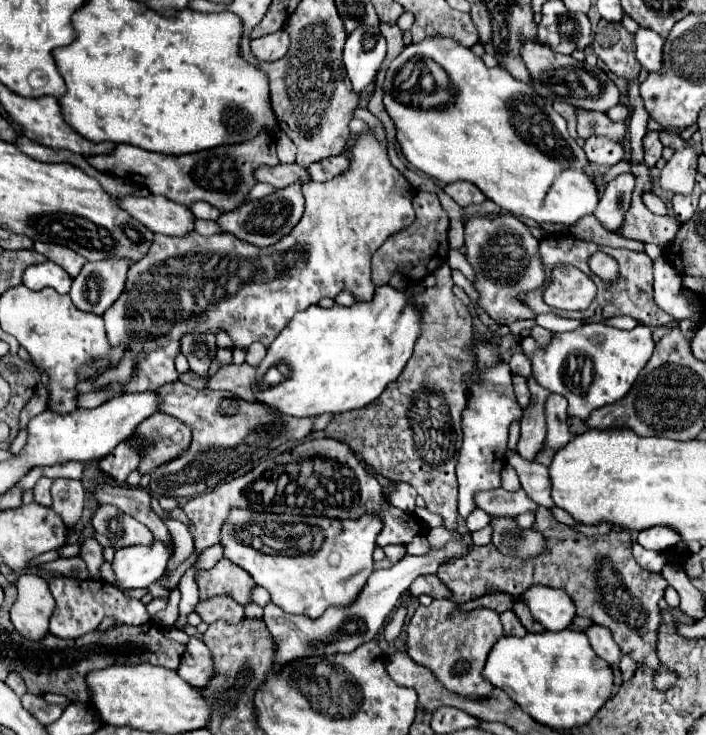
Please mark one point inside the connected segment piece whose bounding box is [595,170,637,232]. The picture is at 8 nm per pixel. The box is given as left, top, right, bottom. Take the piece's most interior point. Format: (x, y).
(615, 201)

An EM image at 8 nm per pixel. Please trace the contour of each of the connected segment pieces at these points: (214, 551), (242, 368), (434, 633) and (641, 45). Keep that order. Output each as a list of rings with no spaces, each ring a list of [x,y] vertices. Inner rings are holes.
[[[217,544],[217,546],[207,548],[207,550],[201,554],[199,564],[201,564],[203,570],[207,570],[207,568],[211,568],[211,566],[213,566],[217,560],[221,560],[221,558],[223,558],[223,552],[221,552],[221,548],[219,548],[219,544]]]
[[[247,362],[243,364],[231,364],[225,368],[219,368],[217,374],[209,380],[211,390],[227,390],[237,396],[241,396],[247,402],[257,402],[253,396],[253,376],[257,372],[257,366],[249,366]]]
[[[433,600],[429,606],[419,606],[407,626],[407,654],[417,664],[425,664],[425,668],[433,670],[451,692],[479,700],[491,692],[491,684],[483,676],[483,666],[487,654],[501,636],[503,628],[499,614],[491,608],[461,610],[453,600]],[[461,660],[469,660],[469,668],[455,672]]]
[[[639,26],[633,40],[635,40],[635,50],[637,50],[637,60],[641,62],[641,66],[649,72],[659,72],[657,68],[661,68],[663,38],[657,36],[657,32]]]

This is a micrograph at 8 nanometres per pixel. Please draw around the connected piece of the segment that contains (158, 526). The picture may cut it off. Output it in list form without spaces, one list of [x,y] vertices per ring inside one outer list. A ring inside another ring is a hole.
[[[101,482],[95,486],[93,494],[99,504],[115,504],[125,514],[143,522],[159,540],[171,540],[163,518],[157,516],[151,508],[151,494],[145,488]]]

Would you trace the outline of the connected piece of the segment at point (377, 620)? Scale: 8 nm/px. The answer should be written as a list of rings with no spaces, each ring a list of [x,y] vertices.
[[[465,534],[461,542],[449,542],[445,548],[441,548],[439,552],[427,552],[423,556],[411,556],[405,554],[403,560],[399,560],[395,566],[387,568],[387,570],[377,570],[371,574],[371,578],[367,580],[365,588],[361,590],[361,594],[357,596],[357,600],[347,606],[347,608],[329,608],[321,618],[317,620],[309,620],[305,616],[293,616],[283,612],[281,608],[273,606],[271,602],[265,604],[265,614],[263,620],[271,632],[271,636],[277,642],[277,650],[275,650],[275,664],[283,666],[299,656],[321,656],[325,654],[337,654],[337,652],[353,652],[359,644],[365,644],[369,640],[373,640],[379,632],[379,628],[383,626],[385,618],[389,616],[389,612],[395,608],[397,600],[401,598],[401,594],[405,590],[409,590],[409,586],[413,584],[413,580],[421,574],[433,574],[437,572],[439,564],[453,558],[453,556],[463,556],[467,554],[469,548],[469,540],[471,536]]]

